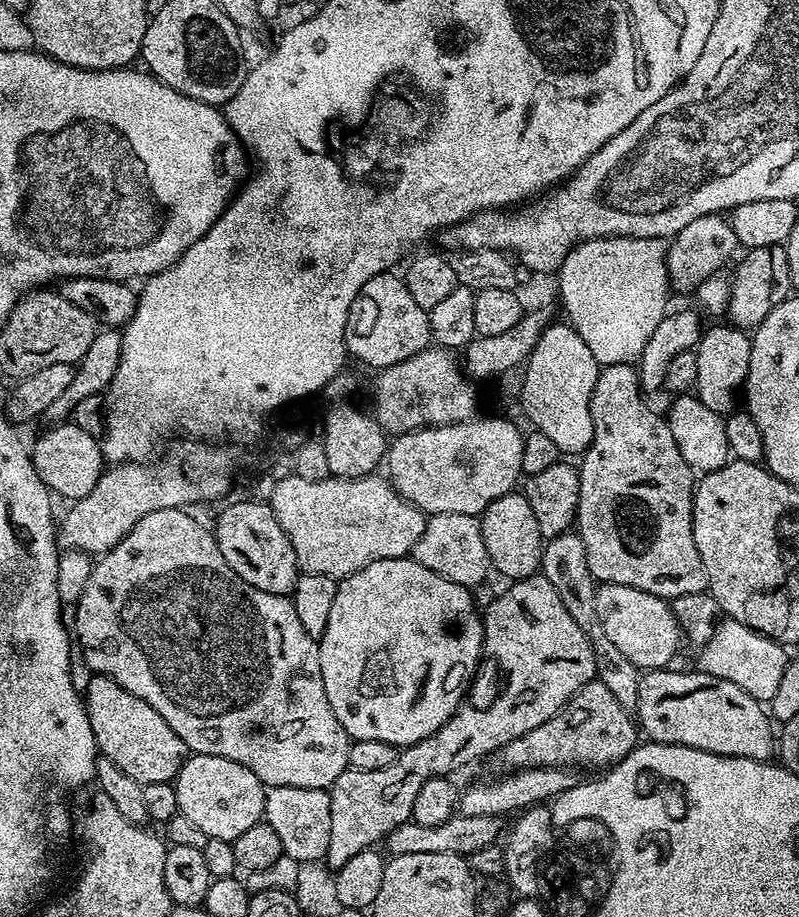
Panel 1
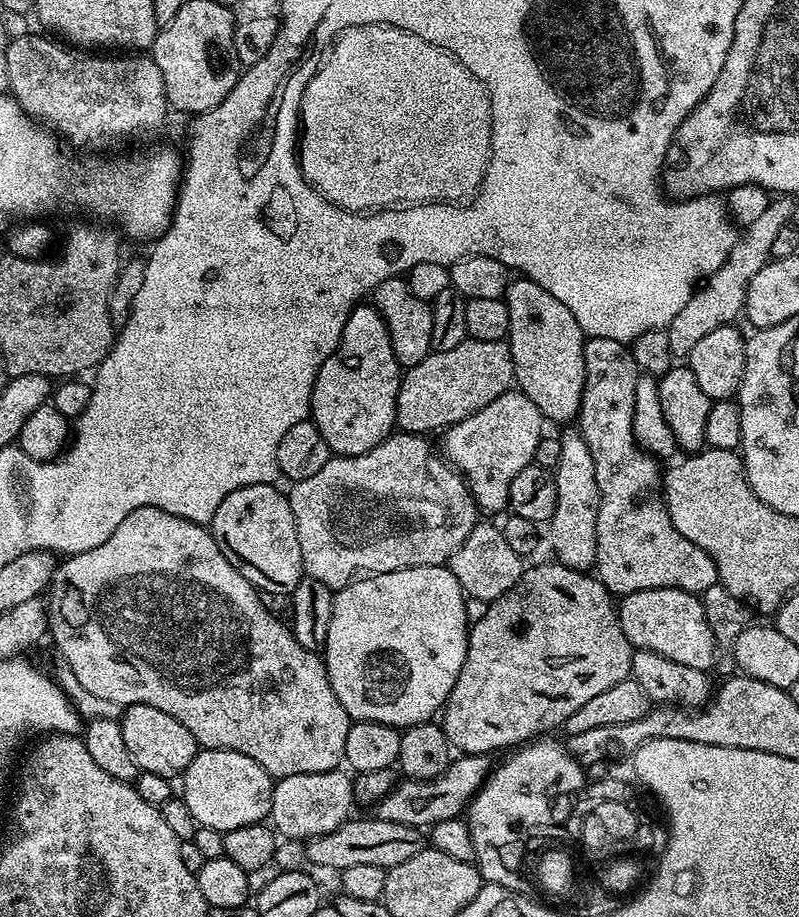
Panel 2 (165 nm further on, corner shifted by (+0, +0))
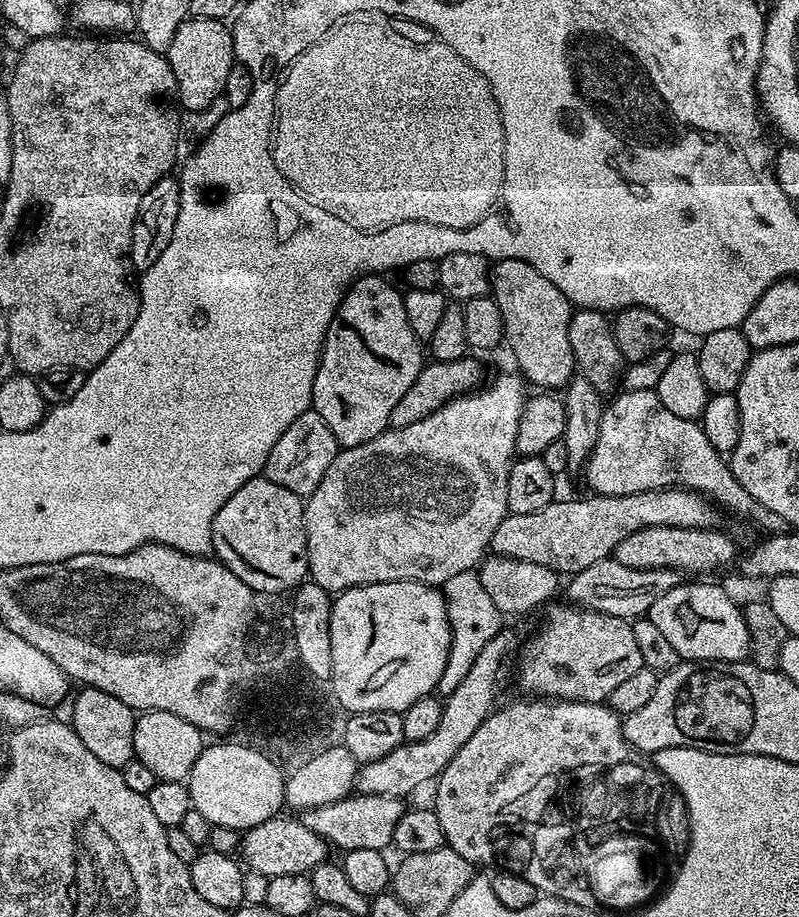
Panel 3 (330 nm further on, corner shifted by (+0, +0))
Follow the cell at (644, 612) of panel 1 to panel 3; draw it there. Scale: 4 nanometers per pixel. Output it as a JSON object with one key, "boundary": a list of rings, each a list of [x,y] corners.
{"boundary":[[[681,582],[650,606],[646,619],[658,626],[660,633],[684,660],[749,659],[752,639],[741,605],[736,605],[716,584]]]}

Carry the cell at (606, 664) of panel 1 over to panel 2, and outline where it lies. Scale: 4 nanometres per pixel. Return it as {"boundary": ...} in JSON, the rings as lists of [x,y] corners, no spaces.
{"boundary":[[[567,425],[559,431],[561,457],[558,466],[553,469],[557,501],[554,514],[548,521],[550,544],[556,554],[557,563],[567,568],[587,571],[596,562],[597,518],[601,495],[598,494],[598,480],[595,477],[594,458],[590,448],[575,425]]]}

